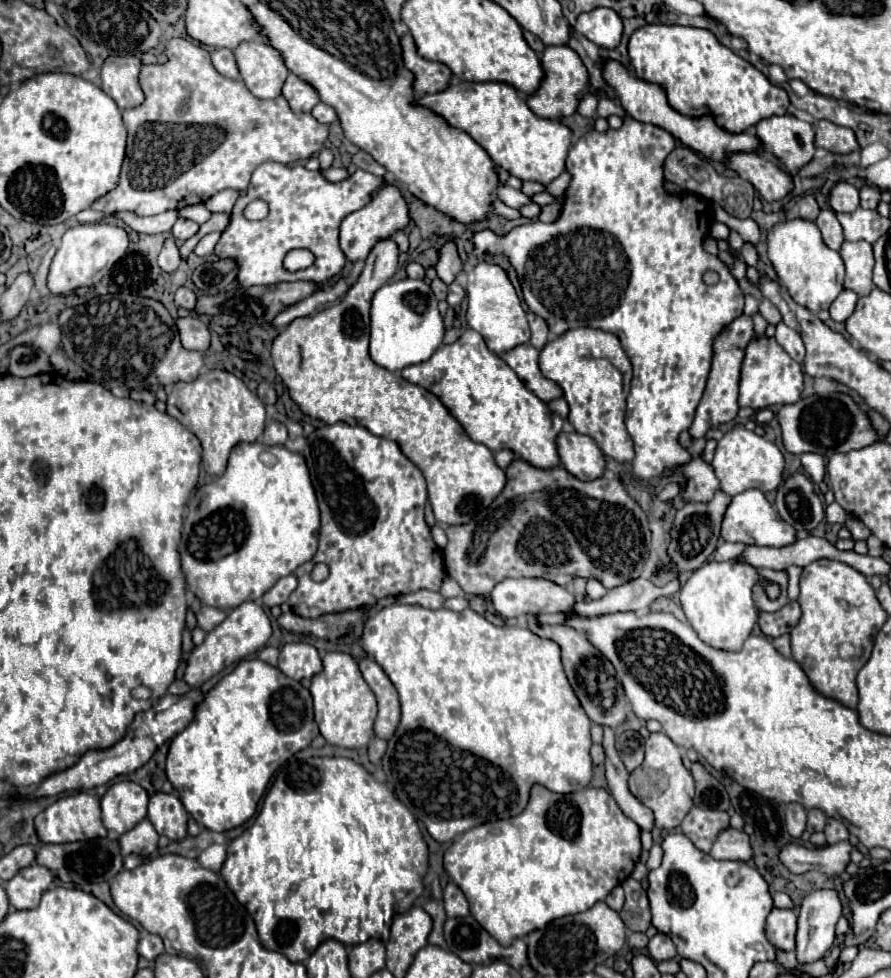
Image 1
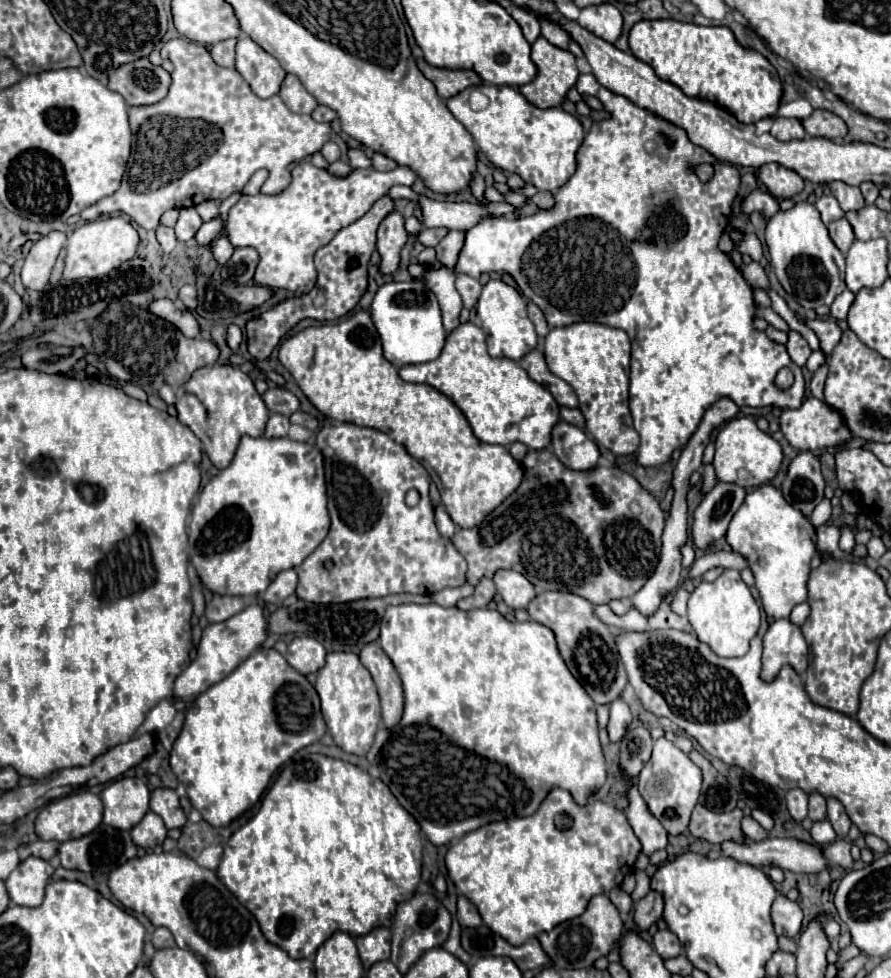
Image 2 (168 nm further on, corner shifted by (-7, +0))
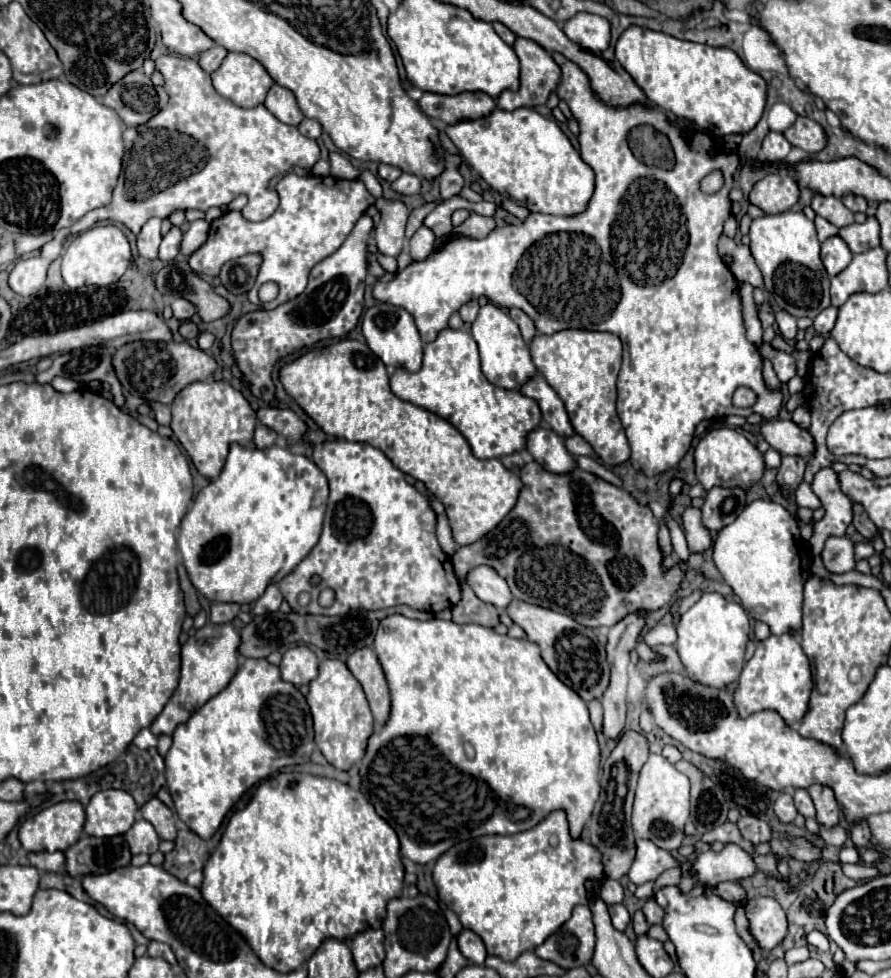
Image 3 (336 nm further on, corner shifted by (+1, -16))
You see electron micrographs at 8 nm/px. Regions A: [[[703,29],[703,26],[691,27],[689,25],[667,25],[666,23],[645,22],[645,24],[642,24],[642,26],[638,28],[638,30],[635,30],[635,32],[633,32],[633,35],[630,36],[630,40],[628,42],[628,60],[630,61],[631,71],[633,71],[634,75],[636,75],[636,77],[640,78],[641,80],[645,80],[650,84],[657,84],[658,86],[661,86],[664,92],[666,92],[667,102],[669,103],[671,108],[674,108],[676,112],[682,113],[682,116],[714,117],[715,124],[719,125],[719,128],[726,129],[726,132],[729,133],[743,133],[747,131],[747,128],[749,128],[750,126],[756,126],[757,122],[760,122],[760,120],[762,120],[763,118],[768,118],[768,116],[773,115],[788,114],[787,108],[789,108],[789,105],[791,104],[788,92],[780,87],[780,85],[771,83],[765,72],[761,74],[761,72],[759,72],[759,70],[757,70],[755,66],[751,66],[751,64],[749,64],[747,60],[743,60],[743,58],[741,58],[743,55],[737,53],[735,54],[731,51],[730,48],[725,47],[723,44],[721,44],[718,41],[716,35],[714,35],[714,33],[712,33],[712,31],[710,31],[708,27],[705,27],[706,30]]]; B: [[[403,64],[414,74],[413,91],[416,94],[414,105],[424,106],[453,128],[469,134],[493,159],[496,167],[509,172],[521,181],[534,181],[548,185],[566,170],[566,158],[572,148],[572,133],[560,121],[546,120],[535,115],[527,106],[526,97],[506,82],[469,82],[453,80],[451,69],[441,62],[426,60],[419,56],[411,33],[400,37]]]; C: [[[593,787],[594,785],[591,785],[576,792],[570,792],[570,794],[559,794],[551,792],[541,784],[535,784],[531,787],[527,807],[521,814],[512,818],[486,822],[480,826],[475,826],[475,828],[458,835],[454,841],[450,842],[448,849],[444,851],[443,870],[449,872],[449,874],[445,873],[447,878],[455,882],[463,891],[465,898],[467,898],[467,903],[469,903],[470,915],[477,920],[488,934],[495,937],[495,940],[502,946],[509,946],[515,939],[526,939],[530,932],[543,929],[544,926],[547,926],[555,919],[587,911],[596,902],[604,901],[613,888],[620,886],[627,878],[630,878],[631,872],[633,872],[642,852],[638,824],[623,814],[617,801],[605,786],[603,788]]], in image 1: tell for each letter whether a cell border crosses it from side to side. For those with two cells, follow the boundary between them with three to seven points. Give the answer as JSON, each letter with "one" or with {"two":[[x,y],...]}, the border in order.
{"A":"one","B":{"two":[[453,80],[439,91],[425,93],[416,97]]},"C":"one"}

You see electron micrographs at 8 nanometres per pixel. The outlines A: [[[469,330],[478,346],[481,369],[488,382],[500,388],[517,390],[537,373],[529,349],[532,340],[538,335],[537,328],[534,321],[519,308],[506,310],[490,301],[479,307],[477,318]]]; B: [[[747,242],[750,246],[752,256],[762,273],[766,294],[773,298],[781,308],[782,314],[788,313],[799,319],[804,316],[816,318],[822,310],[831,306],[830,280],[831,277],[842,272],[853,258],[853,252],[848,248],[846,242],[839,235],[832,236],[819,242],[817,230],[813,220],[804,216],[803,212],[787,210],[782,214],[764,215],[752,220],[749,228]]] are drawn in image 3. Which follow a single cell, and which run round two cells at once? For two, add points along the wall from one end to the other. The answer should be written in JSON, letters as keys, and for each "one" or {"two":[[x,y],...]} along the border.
{"A":{"two":[[508,310],[509,317],[515,323],[522,339],[528,345]]},"B":{"two":[[821,243],[820,259],[830,277]]}}

